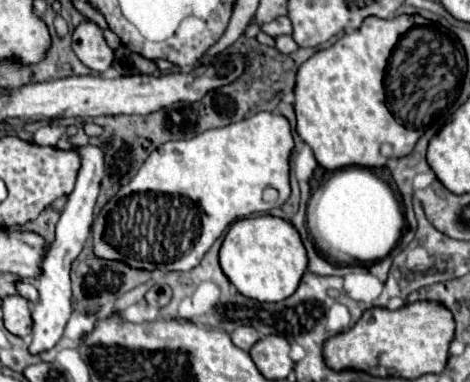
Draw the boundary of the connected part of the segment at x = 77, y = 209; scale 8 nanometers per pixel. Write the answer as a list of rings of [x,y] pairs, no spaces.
[[[65,137],[58,141],[57,147],[64,150],[75,149],[81,157],[81,169],[79,169],[79,175],[77,175],[77,181],[75,181],[75,189],[67,195],[65,209],[61,211],[61,217],[57,221],[55,239],[47,247],[45,259],[41,263],[41,275],[35,279],[39,299],[37,299],[37,303],[31,303],[31,315],[33,315],[33,333],[31,333],[33,339],[31,339],[31,345],[29,345],[31,353],[41,353],[41,351],[51,349],[61,339],[61,335],[65,331],[65,325],[67,325],[67,321],[73,313],[69,271],[71,271],[71,263],[77,259],[77,255],[83,249],[83,243],[89,237],[89,229],[91,229],[91,223],[93,223],[93,207],[95,207],[97,195],[99,195],[101,179],[105,175],[103,155],[109,149],[107,143],[103,147],[97,147],[97,145],[77,147]]]

